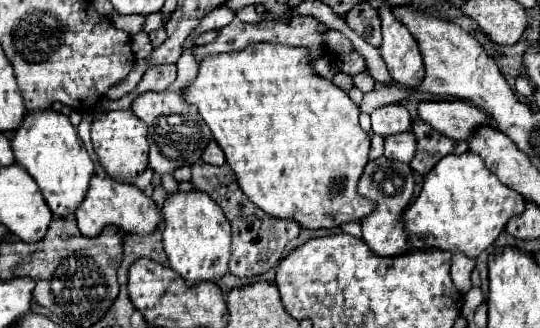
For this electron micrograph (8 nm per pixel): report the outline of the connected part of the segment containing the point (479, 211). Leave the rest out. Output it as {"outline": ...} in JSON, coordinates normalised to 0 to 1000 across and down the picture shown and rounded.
{"outline":[[[863,460],[856,473],[826,473],[804,503],[785,546],[770,619],[748,643],[744,680],[752,704],[770,710],[793,753],[885,784],[922,729],[937,680],[970,637],[970,601],[926,558],[922,540],[900,515],[889,473]]]}

